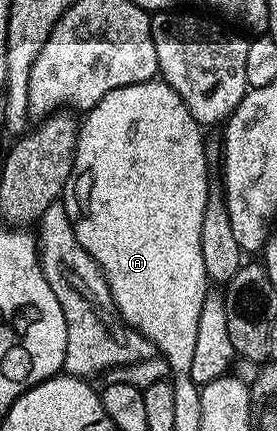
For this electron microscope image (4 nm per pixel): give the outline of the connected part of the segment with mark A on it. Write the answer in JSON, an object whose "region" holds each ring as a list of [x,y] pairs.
{"region":[[[161,78],[146,80],[133,86],[125,86],[117,90],[109,90],[97,106],[93,106],[82,117],[79,124],[79,137],[75,147],[75,161],[63,187],[61,203],[65,206],[65,214],[69,214],[69,222],[73,226],[73,234],[77,234],[77,242],[85,246],[85,250],[97,262],[107,280],[109,290],[113,294],[113,302],[121,314],[121,318],[131,328],[135,328],[142,336],[153,342],[156,353],[163,356],[171,364],[172,373],[190,373],[193,364],[193,352],[197,345],[198,319],[201,318],[203,303],[209,293],[209,281],[205,274],[205,262],[201,259],[201,218],[205,218],[205,202],[207,201],[207,150],[205,147],[204,129],[189,114],[189,106],[181,102],[181,94],[170,88]]]}

